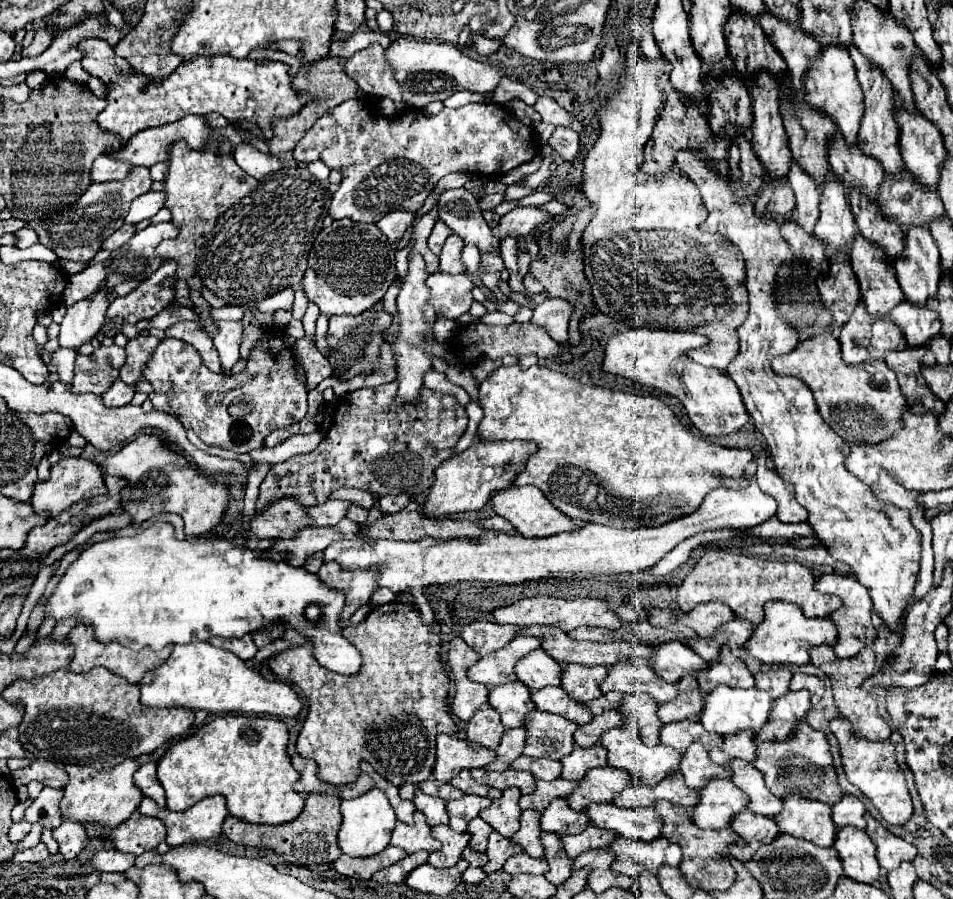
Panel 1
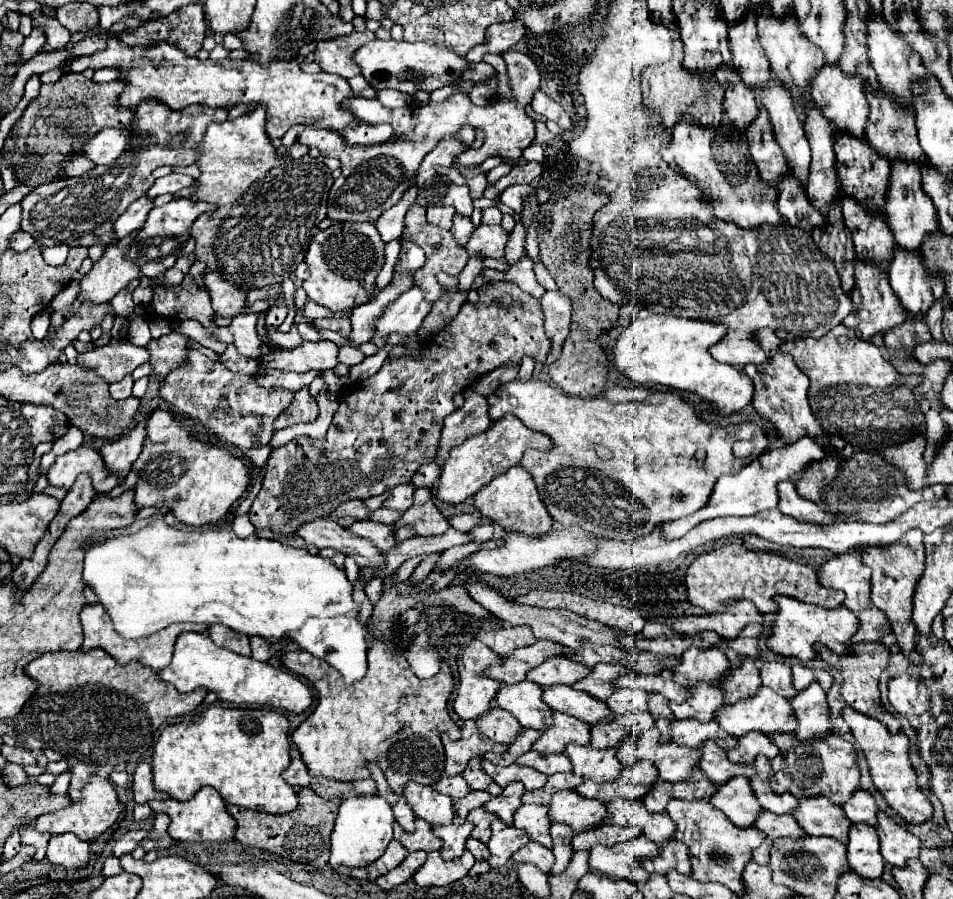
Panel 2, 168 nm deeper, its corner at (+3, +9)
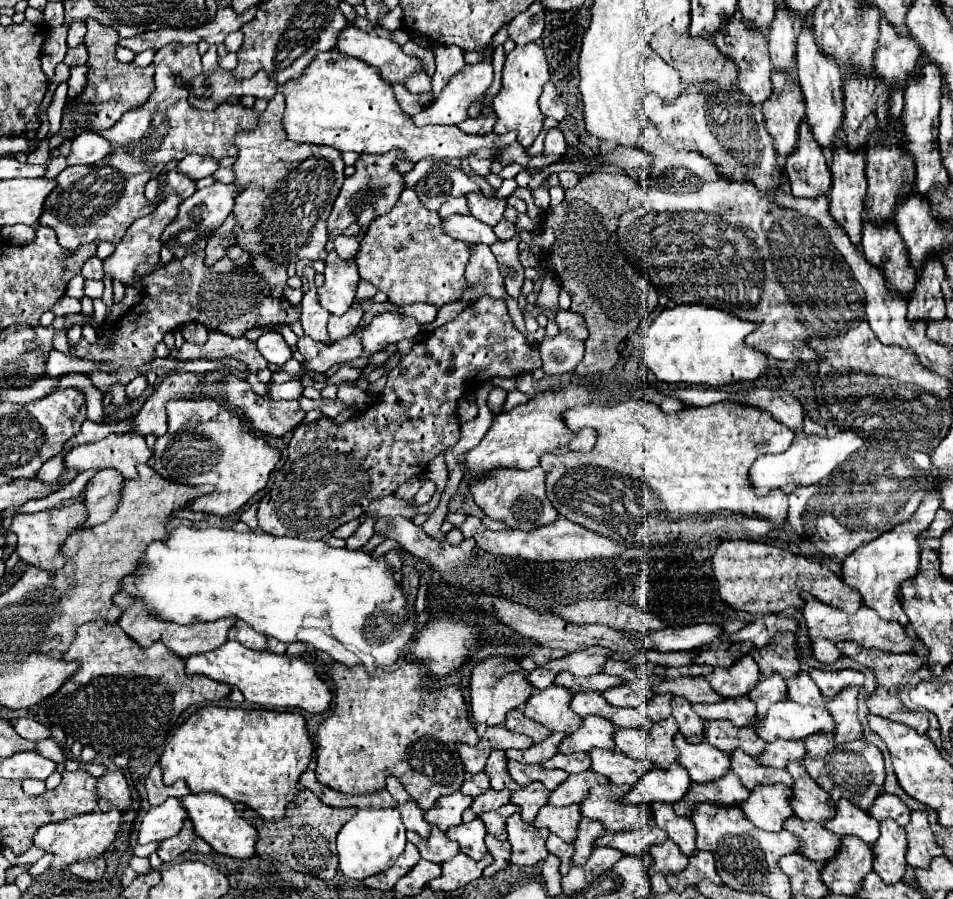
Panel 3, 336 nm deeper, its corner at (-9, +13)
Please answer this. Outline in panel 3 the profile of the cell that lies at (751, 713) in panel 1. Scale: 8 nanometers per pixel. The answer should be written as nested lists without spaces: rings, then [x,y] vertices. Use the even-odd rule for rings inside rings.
[[[790,699],[774,703],[764,723],[754,719],[754,729],[764,741],[794,739],[802,741],[812,733],[826,733],[834,729],[834,717],[826,707],[806,707]]]

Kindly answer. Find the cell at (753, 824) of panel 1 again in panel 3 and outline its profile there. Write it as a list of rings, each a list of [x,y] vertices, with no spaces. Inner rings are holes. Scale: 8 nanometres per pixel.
[[[792,817],[790,821],[786,821],[784,829],[794,833],[796,837],[802,837],[802,855],[814,861],[830,861],[840,851],[840,837],[814,821]]]

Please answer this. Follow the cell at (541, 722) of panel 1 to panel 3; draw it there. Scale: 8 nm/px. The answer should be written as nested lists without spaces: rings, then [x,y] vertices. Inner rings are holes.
[[[586,717],[582,727],[566,737],[560,745],[560,753],[590,753],[592,749],[610,749],[614,751],[614,731],[616,727],[602,717]]]

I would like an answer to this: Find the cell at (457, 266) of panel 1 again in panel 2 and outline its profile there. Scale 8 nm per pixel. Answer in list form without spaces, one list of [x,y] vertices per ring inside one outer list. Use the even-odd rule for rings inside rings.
[[[454,215],[454,227],[452,227],[452,235],[456,239],[456,243],[460,247],[466,245],[466,241],[470,239],[470,233],[474,231],[474,225],[470,221],[470,217],[462,217],[462,215]]]

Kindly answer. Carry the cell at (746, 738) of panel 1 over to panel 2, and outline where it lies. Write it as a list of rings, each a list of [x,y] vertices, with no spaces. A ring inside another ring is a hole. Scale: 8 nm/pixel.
[[[750,731],[750,733],[738,737],[736,747],[728,749],[726,755],[734,763],[746,763],[746,765],[750,765],[756,755],[766,755],[768,759],[776,757],[778,755],[778,747],[770,741],[768,735],[758,733],[758,731]]]

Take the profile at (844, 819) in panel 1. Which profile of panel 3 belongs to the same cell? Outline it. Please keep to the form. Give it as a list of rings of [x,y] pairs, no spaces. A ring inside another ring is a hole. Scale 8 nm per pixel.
[[[882,793],[882,797],[876,797],[874,805],[868,809],[868,813],[878,819],[878,821],[884,821],[884,819],[894,819],[898,825],[906,827],[910,823],[910,807],[898,797],[898,795],[888,795],[888,793]]]

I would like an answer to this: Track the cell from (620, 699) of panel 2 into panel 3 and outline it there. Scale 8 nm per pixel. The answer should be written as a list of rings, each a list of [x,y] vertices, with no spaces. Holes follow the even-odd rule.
[[[654,695],[642,709],[654,719],[654,721],[662,721],[670,715],[670,695]]]

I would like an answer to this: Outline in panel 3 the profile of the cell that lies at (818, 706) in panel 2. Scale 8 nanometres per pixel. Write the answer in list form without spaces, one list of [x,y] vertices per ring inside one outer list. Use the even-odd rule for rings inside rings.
[[[846,687],[838,693],[838,697],[830,699],[826,705],[834,713],[836,719],[836,743],[848,743],[862,739],[862,725],[858,719],[858,695],[860,687]]]

